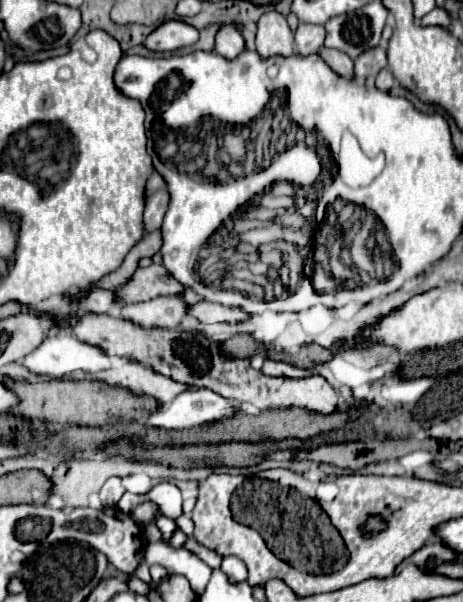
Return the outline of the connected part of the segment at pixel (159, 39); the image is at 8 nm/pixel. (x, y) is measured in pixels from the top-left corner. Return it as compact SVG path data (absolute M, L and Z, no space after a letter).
M164 21L144 41L150 51L174 51L198 41L198 31L184 21Z

